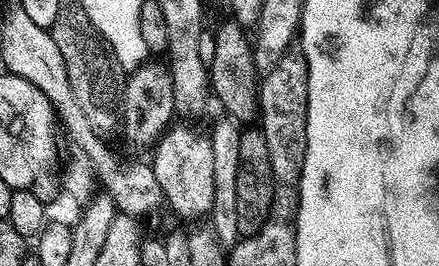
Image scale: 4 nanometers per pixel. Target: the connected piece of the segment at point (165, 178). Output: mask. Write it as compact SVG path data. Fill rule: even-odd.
M175 124L154 143L154 148L155 158L150 159L150 164L157 176L157 184L161 184L163 202L171 205L172 212L183 218L199 220L210 215L213 204L213 155L209 137Z

